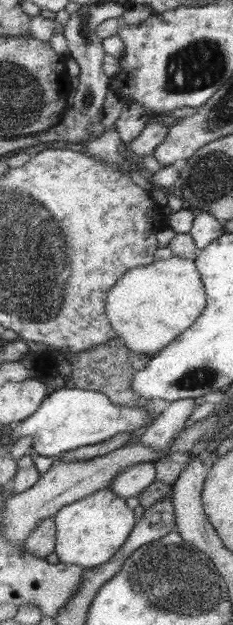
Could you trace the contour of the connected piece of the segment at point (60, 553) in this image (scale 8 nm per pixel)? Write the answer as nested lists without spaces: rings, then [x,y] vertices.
[[[109,488],[89,498],[65,506],[54,518],[56,525],[55,553],[60,563],[77,565],[85,570],[112,561],[121,546],[128,541],[135,525],[135,512],[127,508],[125,500],[117,498]]]

